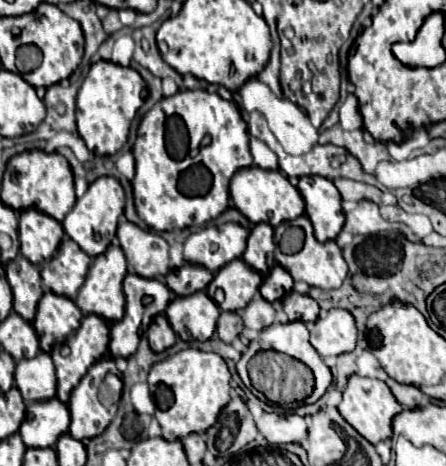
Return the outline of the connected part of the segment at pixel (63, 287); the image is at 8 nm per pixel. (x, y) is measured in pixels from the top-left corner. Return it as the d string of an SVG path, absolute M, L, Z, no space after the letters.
M65 239L59 247L59 253L41 267L43 285L55 295L75 299L87 275L87 267L91 267L91 257L81 251L77 243Z

